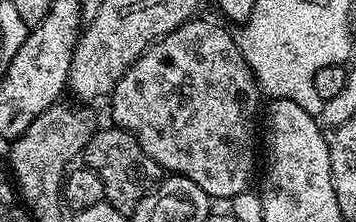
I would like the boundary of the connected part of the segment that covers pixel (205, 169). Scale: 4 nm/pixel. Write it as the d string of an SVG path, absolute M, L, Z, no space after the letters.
M198 16L183 23L179 28L175 28L170 34L147 47L139 56L139 60L135 60L135 64L131 64L131 68L119 80L119 84L111 95L112 121L121 129L131 132L135 136L135 140L139 140L143 152L147 152L147 156L151 156L151 160L159 163L162 171L168 172L170 175L182 174L187 180L195 180L195 184L199 184L199 188L203 188L203 192L207 192L210 199L232 200L239 192L250 189L252 183L249 181L253 178L253 165L257 162L257 105L263 101L263 98L259 93L256 76L253 75L247 60L243 60L243 52L237 47L236 37L232 33L228 34L223 27L216 26L213 22L204 22L203 18Z

